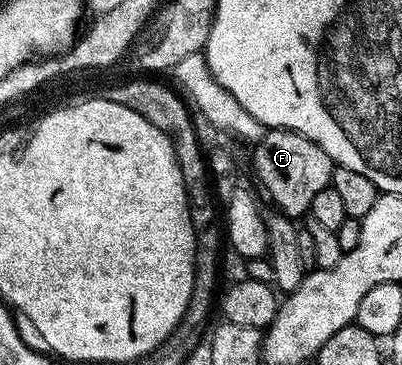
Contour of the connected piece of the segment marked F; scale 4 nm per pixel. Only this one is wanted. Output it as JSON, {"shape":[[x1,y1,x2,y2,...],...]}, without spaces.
{"shape":[[288,129,280,130,266,130,265,136,252,148,253,171,257,174,262,189,269,194,269,199,273,202,270,204,276,210,290,217,301,214,304,216,311,201,315,201,315,193,332,184,335,164,318,143,309,139,308,134]]}

